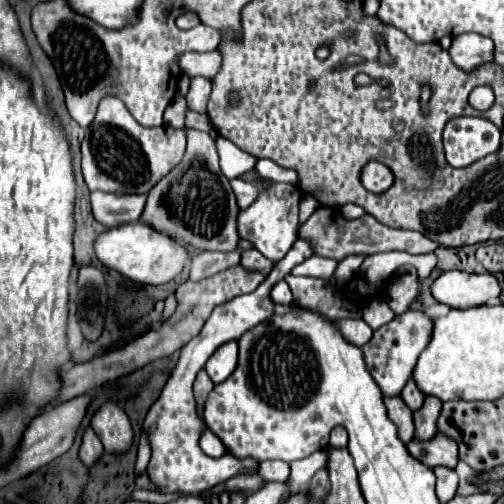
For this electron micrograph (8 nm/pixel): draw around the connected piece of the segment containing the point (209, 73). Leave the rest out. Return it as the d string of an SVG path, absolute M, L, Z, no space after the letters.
M212 50L212 52L188 52L180 58L180 68L184 70L184 74L188 76L204 76L210 78L216 76L216 72L220 72L220 50Z

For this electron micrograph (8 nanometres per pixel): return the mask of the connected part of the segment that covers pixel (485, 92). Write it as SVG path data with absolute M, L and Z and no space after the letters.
M489 86L475 88L468 98L469 104L477 110L484 111L490 108L495 101L495 96Z

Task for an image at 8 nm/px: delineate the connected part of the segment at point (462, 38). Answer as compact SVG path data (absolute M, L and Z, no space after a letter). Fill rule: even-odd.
M460 34L452 40L450 56L460 70L472 72L480 68L480 64L488 62L488 52L494 50L494 44L490 38L480 34Z

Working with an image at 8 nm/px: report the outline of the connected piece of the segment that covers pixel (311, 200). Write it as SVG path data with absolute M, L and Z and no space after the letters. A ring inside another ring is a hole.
M307 194L302 198L299 206L299 226L298 226L297 234L299 232L299 227L311 216L311 214L316 210L316 208L318 208L318 206L320 206L320 204L313 196Z

